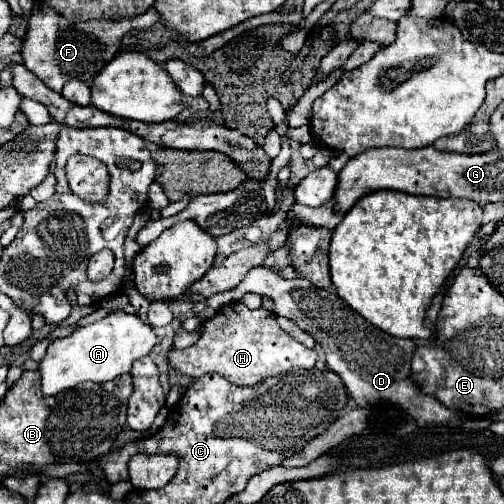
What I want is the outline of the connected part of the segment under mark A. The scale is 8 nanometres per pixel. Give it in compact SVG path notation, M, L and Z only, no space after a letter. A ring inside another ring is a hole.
M112 312L106 318L86 324L72 332L66 338L56 338L46 350L44 360L40 362L42 374L42 392L54 396L62 390L74 388L80 382L108 382L132 370L132 362L150 354L156 344L156 334L148 324L144 324L138 314Z

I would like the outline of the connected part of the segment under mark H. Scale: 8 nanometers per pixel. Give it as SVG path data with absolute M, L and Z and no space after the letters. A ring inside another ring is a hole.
M228 304L214 318L200 326L198 344L186 350L170 350L170 366L190 378L216 372L236 386L254 386L264 378L278 376L290 368L310 370L316 364L316 352L290 338L276 322L276 316L264 308L250 310L244 304Z

